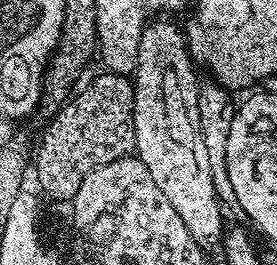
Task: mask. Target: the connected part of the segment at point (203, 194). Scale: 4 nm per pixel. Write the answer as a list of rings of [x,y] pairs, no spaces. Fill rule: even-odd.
[[[155,19],[146,25],[141,42],[137,48],[133,83],[133,118],[135,119],[135,137],[137,139],[136,156],[151,171],[151,179],[159,186],[159,191],[167,195],[171,207],[179,211],[179,219],[191,231],[198,245],[210,247],[222,240],[226,232],[223,206],[217,200],[217,192],[211,179],[211,163],[207,159],[207,143],[203,143],[203,131],[199,125],[199,94],[202,86],[197,85],[198,66],[189,52],[186,34],[173,19]]]

